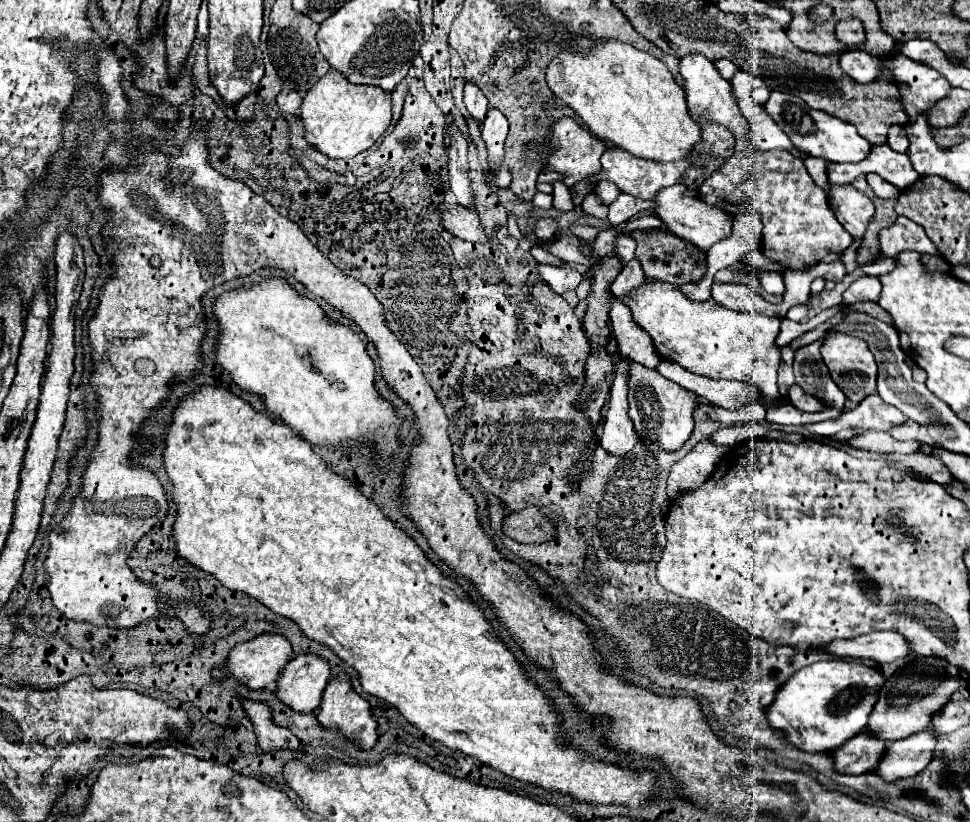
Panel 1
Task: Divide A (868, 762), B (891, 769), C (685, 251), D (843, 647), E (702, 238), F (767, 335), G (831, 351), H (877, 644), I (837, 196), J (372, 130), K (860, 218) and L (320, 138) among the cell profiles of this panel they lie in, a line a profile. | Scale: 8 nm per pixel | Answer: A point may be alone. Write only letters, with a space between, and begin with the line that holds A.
A
B
C
D H
E
F
G
I K
J L

